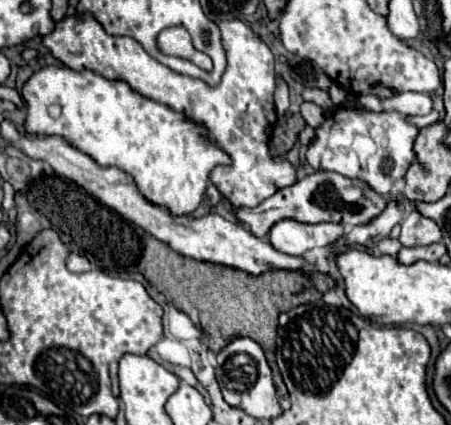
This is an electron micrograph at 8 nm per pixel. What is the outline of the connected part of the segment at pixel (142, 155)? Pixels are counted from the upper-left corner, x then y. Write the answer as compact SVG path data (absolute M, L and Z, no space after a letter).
M46 65L42 69L38 69L22 87L22 97L26 101L26 123L24 123L24 129L26 133L30 135L58 135L62 137L64 141L68 141L72 147L80 149L82 153L86 153L88 157L92 157L100 167L118 167L122 169L124 173L128 173L134 181L136 181L136 189L140 189L140 195L146 199L146 201L152 201L152 205L160 205L164 209L168 209L172 215L190 215L200 203L202 203L202 197L204 197L204 191L206 191L206 185L208 185L208 173L216 167L216 165L228 165L230 163L230 157L220 151L218 147L214 147L212 143L206 141L206 137L202 135L202 129L198 125L194 125L192 121L186 121L180 113L168 109L166 105L162 103L156 103L152 99L146 99L142 95L138 95L136 91L132 91L124 81L108 81L92 71L74 71L74 69L68 69L68 67L56 67L56 65Z

